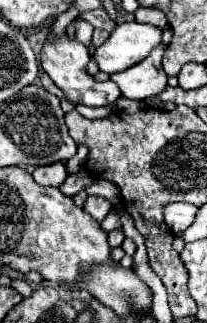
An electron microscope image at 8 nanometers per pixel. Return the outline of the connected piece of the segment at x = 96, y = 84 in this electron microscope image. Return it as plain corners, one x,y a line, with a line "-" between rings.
60,37
56,41
46,41
42,47
42,53
40,53
42,69
48,73
48,77
54,81
54,85
64,93
64,97
70,103
86,105
86,107
102,107
102,105
114,103
120,97
118,85
114,85
114,81
96,81
86,71
88,61
90,61
88,49
80,41
68,39
68,37

